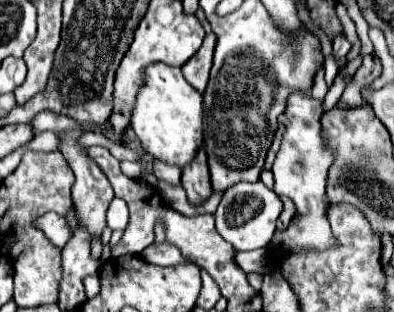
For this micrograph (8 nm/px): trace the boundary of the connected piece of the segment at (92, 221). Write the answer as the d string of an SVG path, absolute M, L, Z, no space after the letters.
M74 133L74 137L60 137L60 151L64 153L66 161L70 163L74 175L76 175L76 183L72 187L72 199L74 199L74 209L76 209L76 219L78 225L84 227L90 233L90 239L96 239L102 235L104 227L106 227L106 211L110 201L114 199L114 191L110 189L110 183L106 179L106 175L98 169L98 165L94 161L90 161L84 153L82 147L76 145L76 139L80 137L80 133Z

